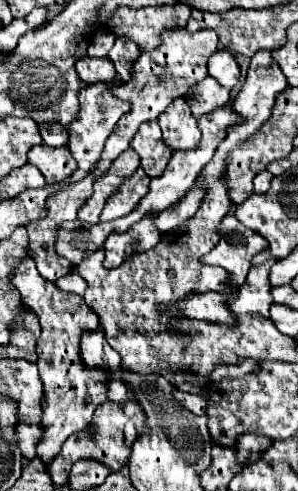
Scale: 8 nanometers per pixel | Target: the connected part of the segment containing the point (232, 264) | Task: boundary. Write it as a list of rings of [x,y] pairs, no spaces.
[[[227,215],[219,227],[221,241],[217,247],[213,247],[211,253],[205,255],[207,265],[219,265],[233,273],[235,285],[245,283],[245,275],[251,269],[251,259],[269,247],[267,239],[257,235],[255,231],[249,231],[243,227],[235,215]]]

